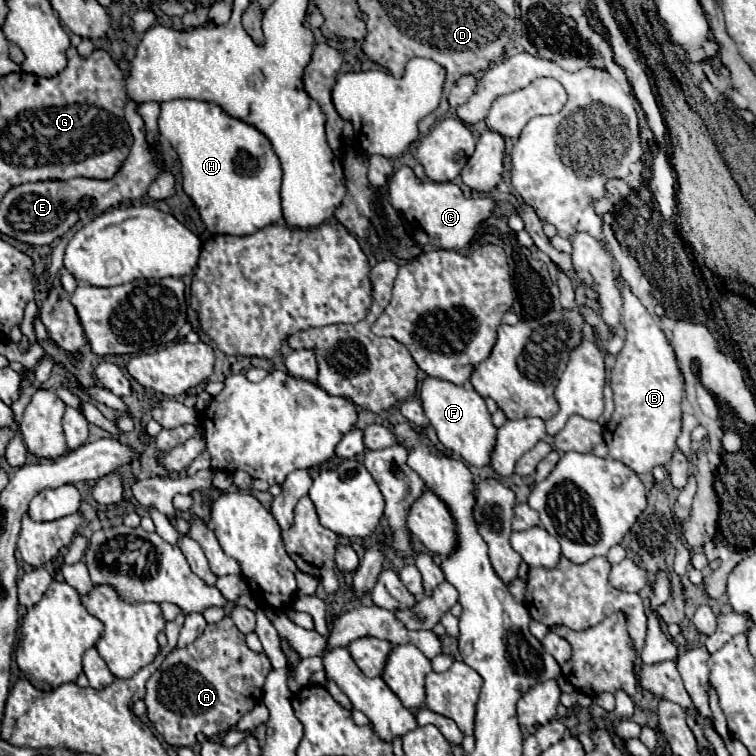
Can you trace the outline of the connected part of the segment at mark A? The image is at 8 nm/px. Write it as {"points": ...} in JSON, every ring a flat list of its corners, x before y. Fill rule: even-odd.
{"points":[[232,618,208,624,204,634,186,648,174,648,162,666,146,682,148,718,170,746,196,746,236,722,262,700,262,686,270,662,266,654,254,654]]}

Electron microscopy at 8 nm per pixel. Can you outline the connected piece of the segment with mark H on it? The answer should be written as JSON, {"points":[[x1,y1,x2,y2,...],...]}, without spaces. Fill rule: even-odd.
{"points":[[202,100,162,102,160,136,172,144,182,164,182,188,214,234,246,236,282,220,282,168,270,140,252,124]]}

